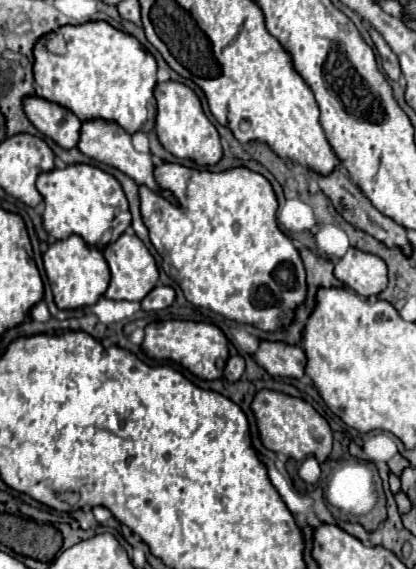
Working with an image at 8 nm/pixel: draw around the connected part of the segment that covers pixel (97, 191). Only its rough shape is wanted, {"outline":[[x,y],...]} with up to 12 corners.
{"outline":[[74,163],[40,173],[44,229],[104,249],[130,225],[120,183]]}

